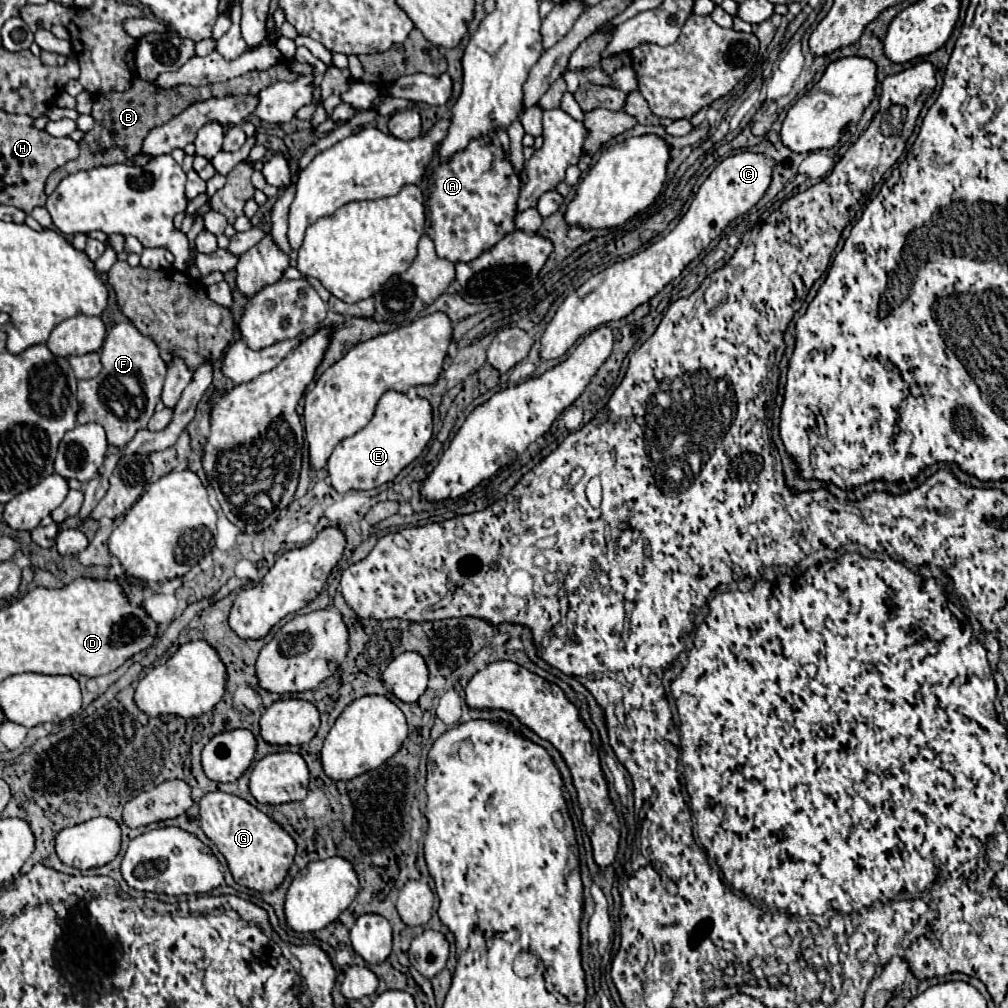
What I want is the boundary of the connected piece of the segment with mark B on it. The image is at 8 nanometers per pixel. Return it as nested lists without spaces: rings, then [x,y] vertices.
[[[136,77],[132,81],[132,87],[128,91],[110,91],[97,94],[91,111],[92,117],[96,119],[96,125],[80,141],[80,157],[74,159],[74,161],[68,161],[64,167],[56,169],[48,177],[46,193],[50,195],[56,189],[56,185],[70,173],[86,171],[86,169],[100,167],[100,165],[114,165],[114,163],[130,161],[134,155],[140,153],[142,141],[144,141],[144,137],[148,135],[150,129],[154,129],[158,125],[164,125],[174,115],[188,109],[192,103],[198,103],[198,101],[204,101],[204,99],[210,99],[210,97],[214,97],[210,87],[178,85],[178,87],[170,89],[170,93],[168,93],[166,89],[154,87],[154,85],[146,83],[146,81],[142,81],[140,77]]]

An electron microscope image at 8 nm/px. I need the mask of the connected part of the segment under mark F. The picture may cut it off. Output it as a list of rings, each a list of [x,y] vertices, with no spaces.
[[[120,323],[108,333],[100,351],[102,371],[94,379],[78,381],[78,423],[98,423],[104,427],[108,443],[124,447],[140,429],[146,429],[154,407],[160,401],[166,363],[152,339],[144,337],[132,323]]]

